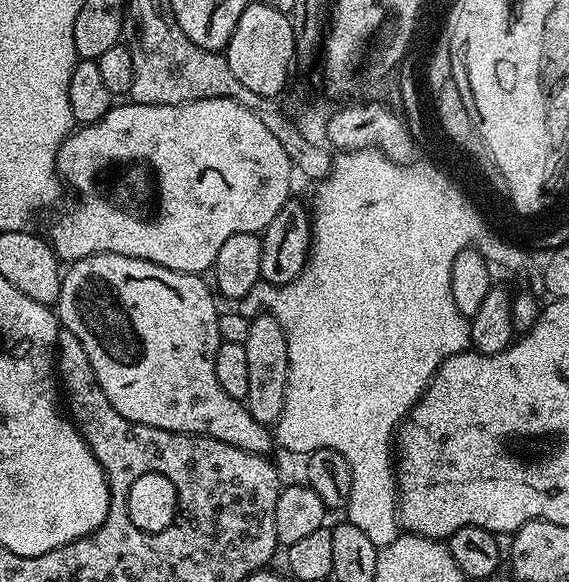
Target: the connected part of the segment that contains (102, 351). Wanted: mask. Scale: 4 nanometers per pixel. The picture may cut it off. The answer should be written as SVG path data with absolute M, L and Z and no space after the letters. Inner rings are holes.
M88 253L83 256L72 268L63 272L60 280L60 297L58 300L58 319L63 330L74 333L78 339L88 365L92 368L92 377L95 386L102 389L102 393L114 405L114 409L124 419L129 419L142 425L150 425L158 429L167 431L180 431L184 435L208 435L212 439L222 441L226 445L234 445L243 451L249 451L255 455L267 456L268 450L274 447L274 435L265 424L254 421L254 417L249 413L247 406L241 400L230 397L230 393L222 390L222 385L218 385L218 377L214 373L214 357L220 348L221 337L219 319L221 312L216 311L216 299L213 288L203 283L201 276L196 273L186 271L171 271L165 267L159 267L157 263L151 263L145 259L135 259L125 255L110 255L107 253Z

